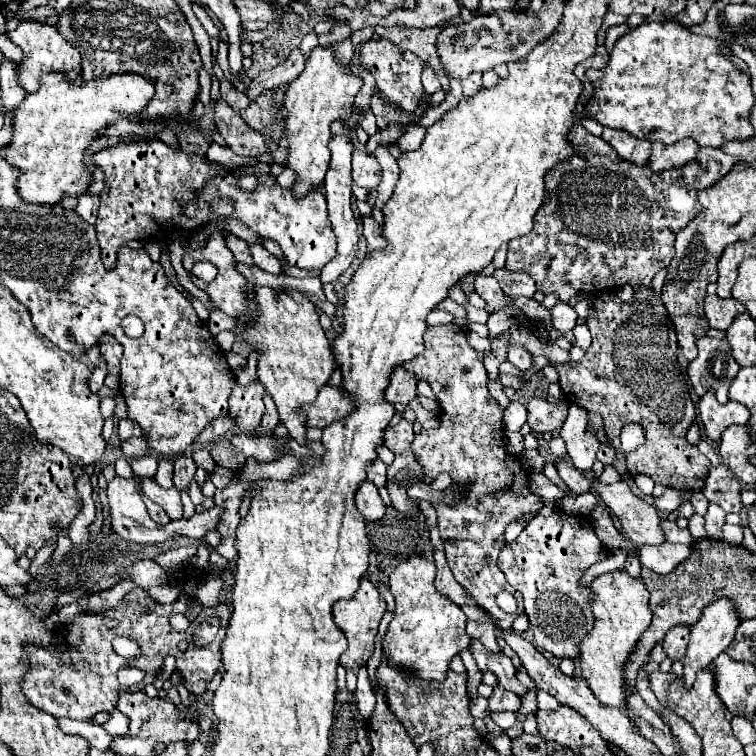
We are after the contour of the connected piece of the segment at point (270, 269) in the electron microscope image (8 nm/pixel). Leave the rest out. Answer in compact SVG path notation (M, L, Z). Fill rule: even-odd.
M248 243L248 249L250 249L252 261L254 261L256 267L260 267L266 273L274 273L274 275L280 275L282 273L282 267L280 267L278 257L274 257L272 253L268 253L262 247L262 243Z

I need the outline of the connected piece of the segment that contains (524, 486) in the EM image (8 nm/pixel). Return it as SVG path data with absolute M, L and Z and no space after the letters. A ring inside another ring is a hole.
M454 323L430 327L424 337L424 353L402 365L418 379L428 381L442 407L438 429L420 431L412 449L426 477L438 477L446 471L454 481L452 485L460 491L454 507L436 505L440 537L454 579L496 619L498 629L510 629L512 621L522 613L522 595L506 581L504 573L496 567L496 559L506 545L506 525L522 517L530 521L542 507L542 499L530 493L528 471L504 447L502 409L486 389L488 377L482 365L482 353L472 349L466 337L468 329ZM500 591L512 593L518 599L520 611L504 613L496 603Z

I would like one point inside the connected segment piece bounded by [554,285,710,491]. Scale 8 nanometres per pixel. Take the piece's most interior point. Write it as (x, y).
(629, 373)

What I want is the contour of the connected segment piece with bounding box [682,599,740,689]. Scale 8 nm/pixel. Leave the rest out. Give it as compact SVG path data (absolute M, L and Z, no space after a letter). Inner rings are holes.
M718 599L714 603L710 603L700 621L690 629L690 641L688 641L688 651L682 659L684 663L684 685L686 689L692 687L694 679L696 679L696 673L706 669L710 665L710 661L714 661L714 657L718 657L718 653L722 653L734 639L734 631L738 627L740 619L736 617L736 611L734 611L734 603L726 601L726 599Z

